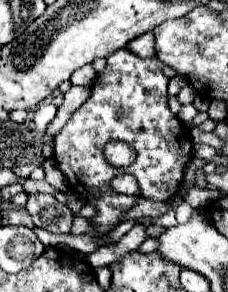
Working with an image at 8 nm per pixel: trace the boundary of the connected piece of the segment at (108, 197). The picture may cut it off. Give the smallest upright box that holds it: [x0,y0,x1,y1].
[54,48,194,244]

